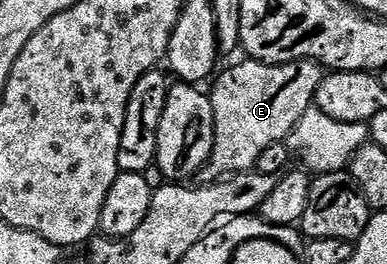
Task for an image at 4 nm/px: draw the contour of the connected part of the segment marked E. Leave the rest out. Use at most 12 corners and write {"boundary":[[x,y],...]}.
{"boundary":[[243,60],[211,82],[208,179],[287,142],[326,75]]}

